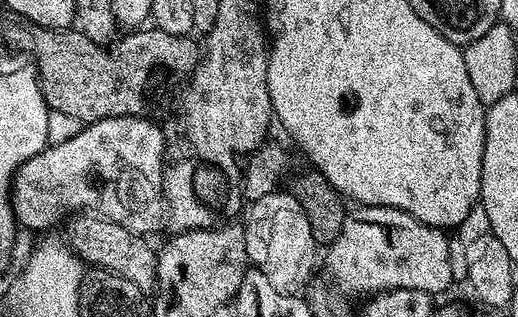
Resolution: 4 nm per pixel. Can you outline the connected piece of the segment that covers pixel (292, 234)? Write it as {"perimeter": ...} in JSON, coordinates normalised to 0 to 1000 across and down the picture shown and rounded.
{"perimeter":[[[537,596],[483,637],[471,700],[479,826],[517,874],[525,909],[575,934],[593,893],[612,823],[616,776],[604,754],[595,678],[571,621],[550,596]]]}

